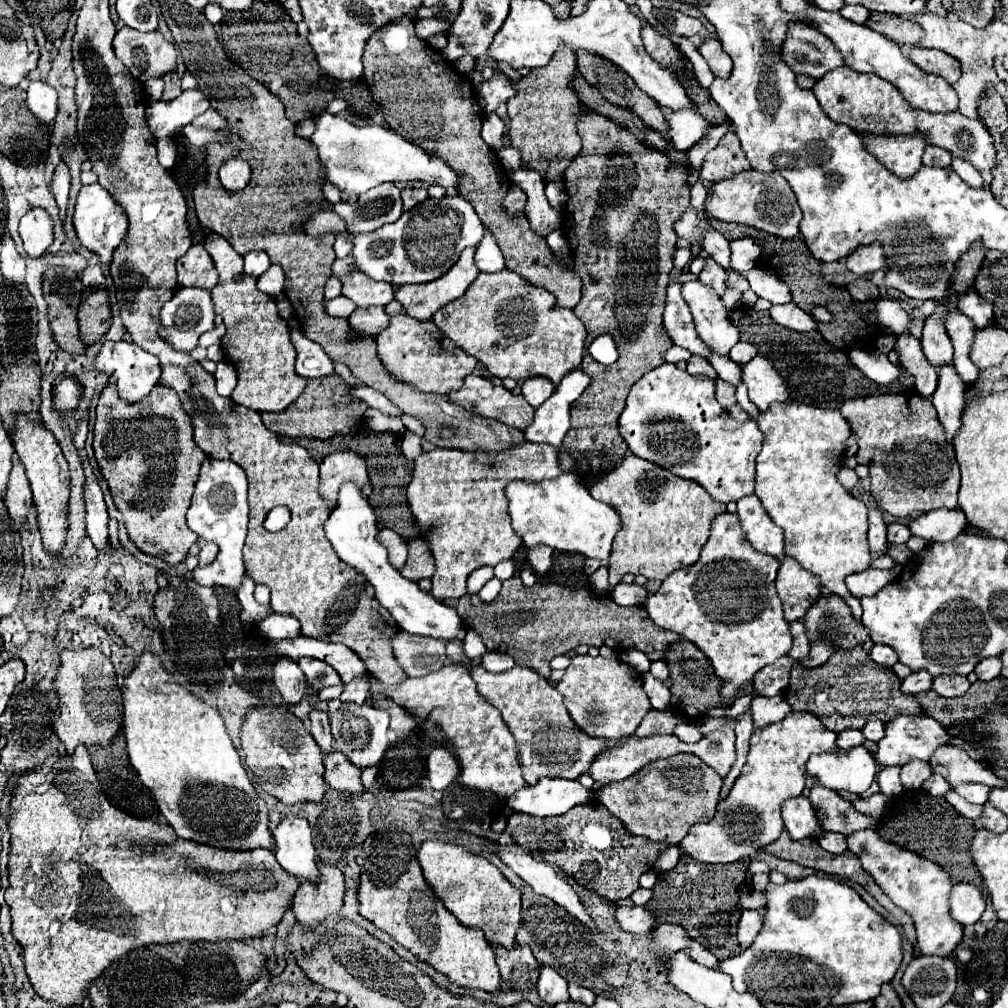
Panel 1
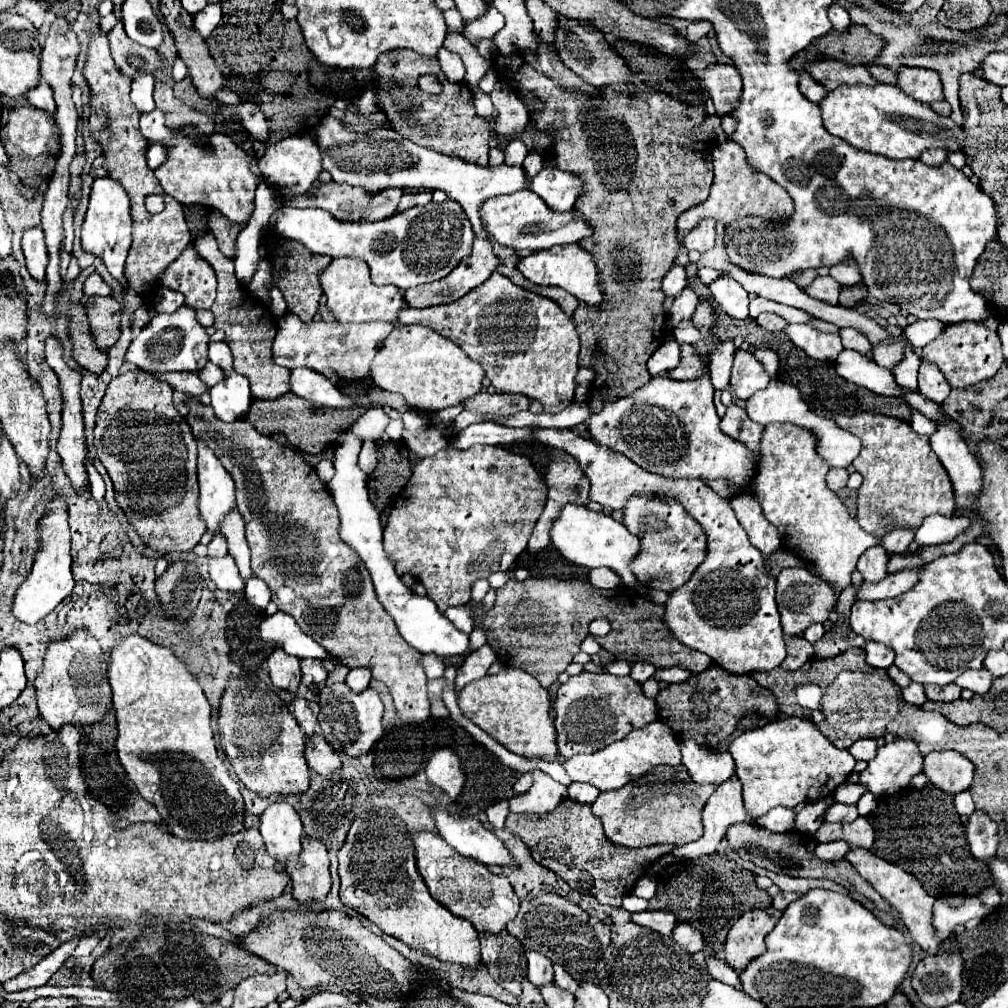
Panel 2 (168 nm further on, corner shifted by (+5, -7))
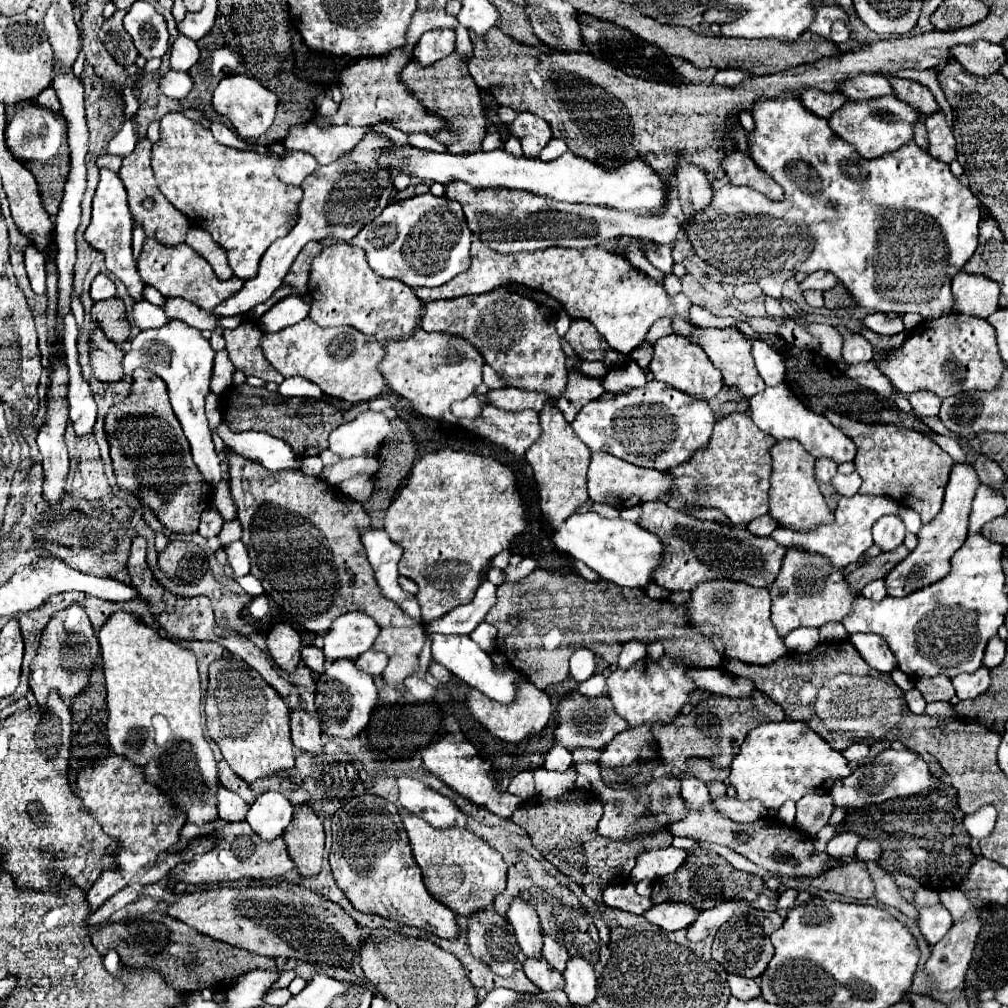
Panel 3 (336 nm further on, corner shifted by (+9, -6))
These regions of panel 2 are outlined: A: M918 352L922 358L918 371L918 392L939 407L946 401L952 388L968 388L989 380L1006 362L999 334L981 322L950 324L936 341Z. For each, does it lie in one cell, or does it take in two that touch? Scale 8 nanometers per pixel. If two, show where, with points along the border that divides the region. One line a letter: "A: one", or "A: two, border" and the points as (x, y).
A: two, border (922, 361), (932, 361), (942, 371), (946, 381), (952, 387)

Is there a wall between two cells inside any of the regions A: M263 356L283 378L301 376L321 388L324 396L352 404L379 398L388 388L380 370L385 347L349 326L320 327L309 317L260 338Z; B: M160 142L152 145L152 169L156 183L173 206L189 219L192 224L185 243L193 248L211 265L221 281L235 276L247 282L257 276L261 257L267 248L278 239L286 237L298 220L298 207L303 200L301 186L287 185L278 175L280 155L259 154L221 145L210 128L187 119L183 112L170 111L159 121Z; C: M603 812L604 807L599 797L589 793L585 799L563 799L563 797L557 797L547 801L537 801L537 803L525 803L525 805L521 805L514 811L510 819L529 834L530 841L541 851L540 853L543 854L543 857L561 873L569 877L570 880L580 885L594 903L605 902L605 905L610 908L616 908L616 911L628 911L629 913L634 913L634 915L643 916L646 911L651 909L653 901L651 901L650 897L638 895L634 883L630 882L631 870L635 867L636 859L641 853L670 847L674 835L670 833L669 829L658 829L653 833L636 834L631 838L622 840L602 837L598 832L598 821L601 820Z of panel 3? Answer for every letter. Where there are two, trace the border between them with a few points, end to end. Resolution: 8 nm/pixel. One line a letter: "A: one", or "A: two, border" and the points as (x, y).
A: one
B: two, border (192, 226), (201, 226), (223, 250), (233, 275)
C: two, border (629, 882), (609, 885), (601, 893), (603, 901)

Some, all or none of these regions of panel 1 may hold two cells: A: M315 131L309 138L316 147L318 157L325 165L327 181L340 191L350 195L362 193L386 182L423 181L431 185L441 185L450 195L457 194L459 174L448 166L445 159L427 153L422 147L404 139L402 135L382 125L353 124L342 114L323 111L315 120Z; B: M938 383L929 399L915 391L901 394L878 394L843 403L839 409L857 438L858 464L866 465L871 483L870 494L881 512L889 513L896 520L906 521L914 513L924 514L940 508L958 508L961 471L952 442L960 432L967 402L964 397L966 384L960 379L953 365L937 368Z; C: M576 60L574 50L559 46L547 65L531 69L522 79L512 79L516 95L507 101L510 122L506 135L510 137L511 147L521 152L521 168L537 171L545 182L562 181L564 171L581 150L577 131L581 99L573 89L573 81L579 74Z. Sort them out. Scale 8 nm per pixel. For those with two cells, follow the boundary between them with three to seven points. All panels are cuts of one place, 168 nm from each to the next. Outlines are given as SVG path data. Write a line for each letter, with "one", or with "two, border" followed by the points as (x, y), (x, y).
A: one
B: two, border (929, 399), (936, 413), (937, 421), (950, 442)
C: one

